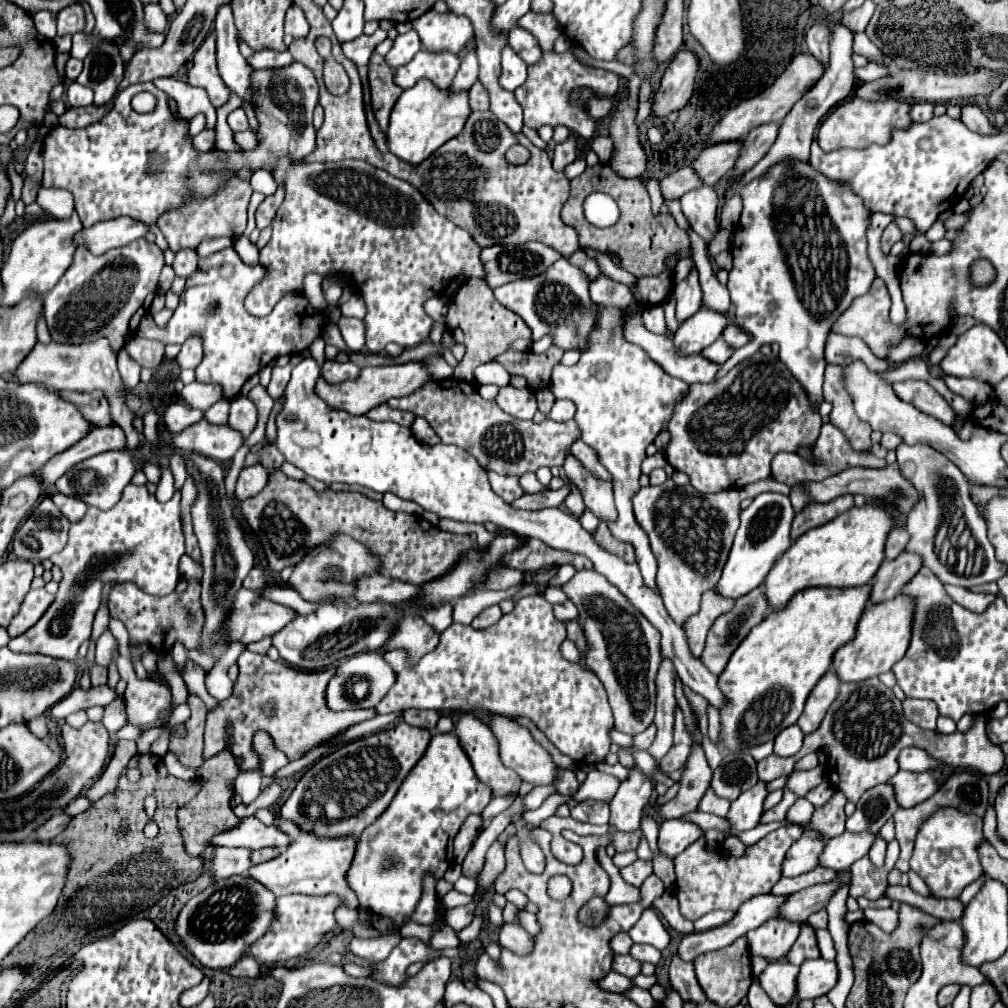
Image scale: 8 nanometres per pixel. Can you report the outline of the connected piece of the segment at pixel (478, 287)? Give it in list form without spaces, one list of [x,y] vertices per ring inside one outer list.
[[[470,278],[465,280],[459,288],[451,305],[449,305],[449,313],[447,313],[447,329],[451,331],[453,339],[461,345],[465,345],[465,357],[459,363],[459,367],[455,369],[453,377],[461,379],[461,381],[473,381],[473,369],[481,363],[489,363],[493,357],[509,351],[511,343],[517,339],[531,339],[531,329],[527,327],[527,323],[523,323],[523,319],[519,319],[519,315],[515,315],[513,311],[505,309],[501,303],[495,299],[493,290],[482,280],[478,278]]]

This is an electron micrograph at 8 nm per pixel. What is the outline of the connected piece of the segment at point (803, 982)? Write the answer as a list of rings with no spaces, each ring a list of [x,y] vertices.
[[[809,959],[799,969],[797,979],[797,999],[817,999],[827,995],[837,983],[837,965],[835,961]]]

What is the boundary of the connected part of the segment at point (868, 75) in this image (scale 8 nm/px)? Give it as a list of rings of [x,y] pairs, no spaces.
[[[869,63],[867,67],[861,67],[861,69],[855,69],[855,77],[861,79],[861,81],[875,81],[875,79],[881,79],[883,75],[889,75],[891,69],[889,67],[883,67],[883,65],[875,65],[875,63]]]

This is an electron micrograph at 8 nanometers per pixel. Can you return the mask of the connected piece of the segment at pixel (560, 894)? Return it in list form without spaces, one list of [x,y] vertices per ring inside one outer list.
[[[553,877],[549,881],[549,895],[553,899],[565,899],[571,891],[571,881],[567,877]]]

